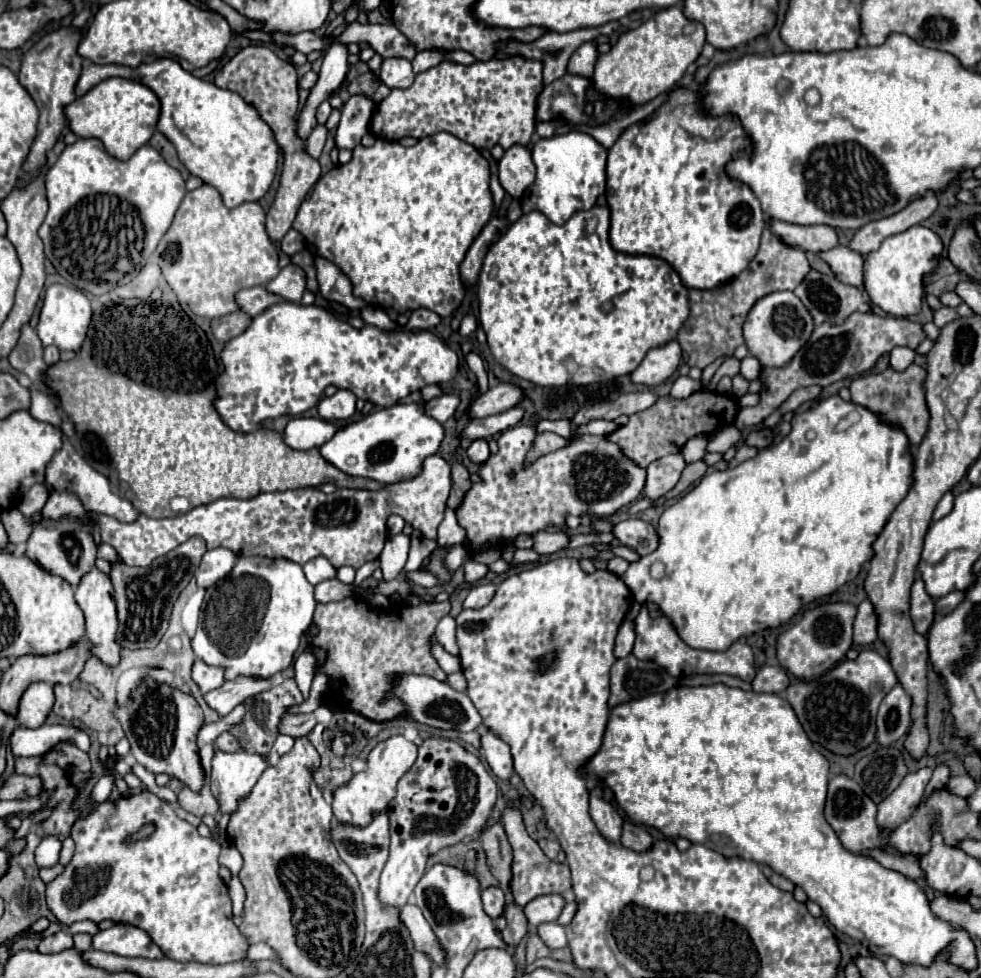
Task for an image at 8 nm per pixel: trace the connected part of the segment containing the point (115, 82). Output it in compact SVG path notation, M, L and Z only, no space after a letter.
M120 77L104 79L102 83L92 87L86 95L78 97L64 109L68 127L76 137L100 139L106 151L120 161L130 159L138 147L148 143L150 135L156 131L158 115L160 115L158 97L146 85L134 79Z

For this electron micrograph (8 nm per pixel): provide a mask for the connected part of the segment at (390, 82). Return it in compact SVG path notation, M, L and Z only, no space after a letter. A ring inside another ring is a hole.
M388 57L384 59L382 67L380 67L380 79L384 85L388 85L390 89L396 87L410 87L414 83L414 71L408 59L402 57Z

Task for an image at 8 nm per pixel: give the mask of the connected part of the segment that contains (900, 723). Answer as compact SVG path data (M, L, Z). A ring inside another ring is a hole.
M896 685L880 703L876 717L876 743L890 747L894 741L906 735L910 727L910 695Z

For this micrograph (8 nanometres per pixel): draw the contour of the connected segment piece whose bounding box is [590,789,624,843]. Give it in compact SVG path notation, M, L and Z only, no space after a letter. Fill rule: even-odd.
M600 789L590 793L590 815L604 839L608 839L612 843L620 843L624 819L608 801L602 799Z

